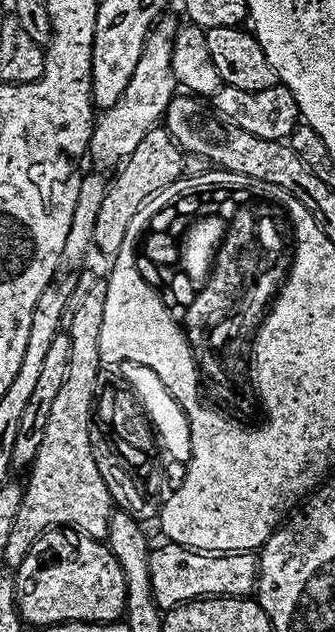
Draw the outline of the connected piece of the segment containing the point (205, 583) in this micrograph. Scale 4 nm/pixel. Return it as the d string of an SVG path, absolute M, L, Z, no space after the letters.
M162 542L162 547L154 546L149 553L149 577L153 599L162 609L180 607L183 603L192 603L194 599L210 597L249 597L254 594L257 581L258 556L248 551L230 551L228 553L210 553L194 551L191 547L180 547L177 543Z

